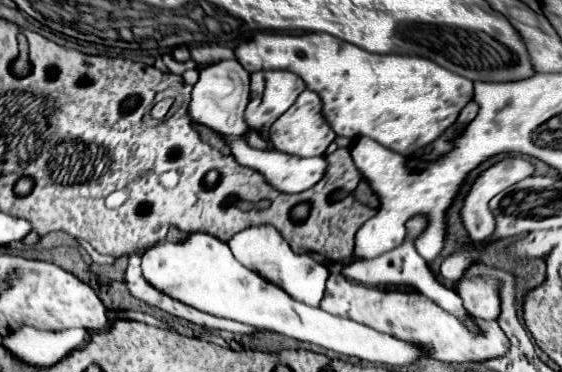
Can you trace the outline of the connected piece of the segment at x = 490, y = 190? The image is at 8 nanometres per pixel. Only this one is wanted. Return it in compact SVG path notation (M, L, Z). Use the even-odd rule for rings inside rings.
M509 156L509 158L503 158L503 160L495 162L493 166L489 166L487 170L483 170L483 172L475 178L475 182L471 184L471 188L469 188L469 192L467 192L465 200L463 200L463 208L461 208L461 220L463 220L465 230L469 232L469 238L473 238L473 240L483 240L483 238L487 238L487 236L493 234L493 230L495 230L495 218L493 218L493 214L489 212L487 202L489 202L497 192L501 192L503 188L513 186L515 182L519 182L519 180L531 176L531 174L533 174L533 166L531 166L527 160L517 158L517 156Z

